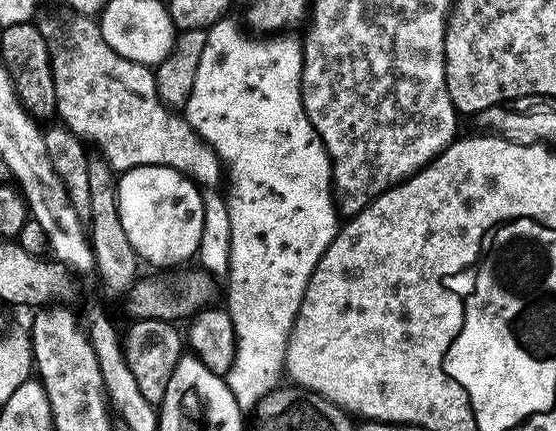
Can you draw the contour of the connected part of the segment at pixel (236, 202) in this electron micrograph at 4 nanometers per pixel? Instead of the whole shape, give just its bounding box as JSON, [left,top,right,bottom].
[186,17,338,412]

